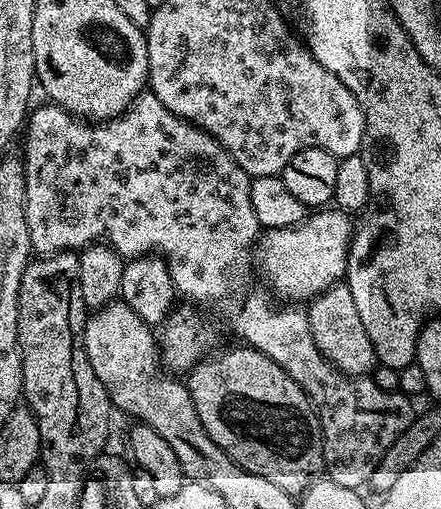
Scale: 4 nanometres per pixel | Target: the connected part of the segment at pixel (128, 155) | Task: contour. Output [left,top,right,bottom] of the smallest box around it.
[21,92,413,490]

